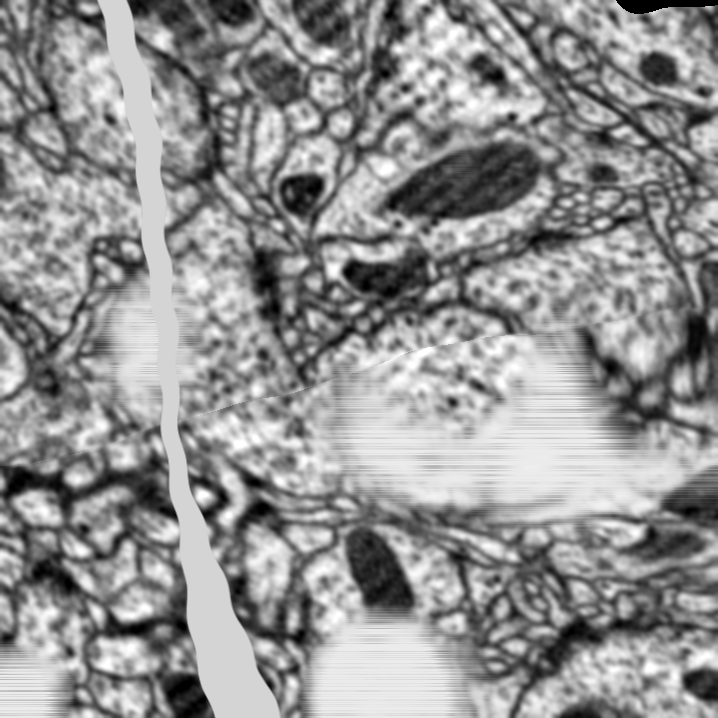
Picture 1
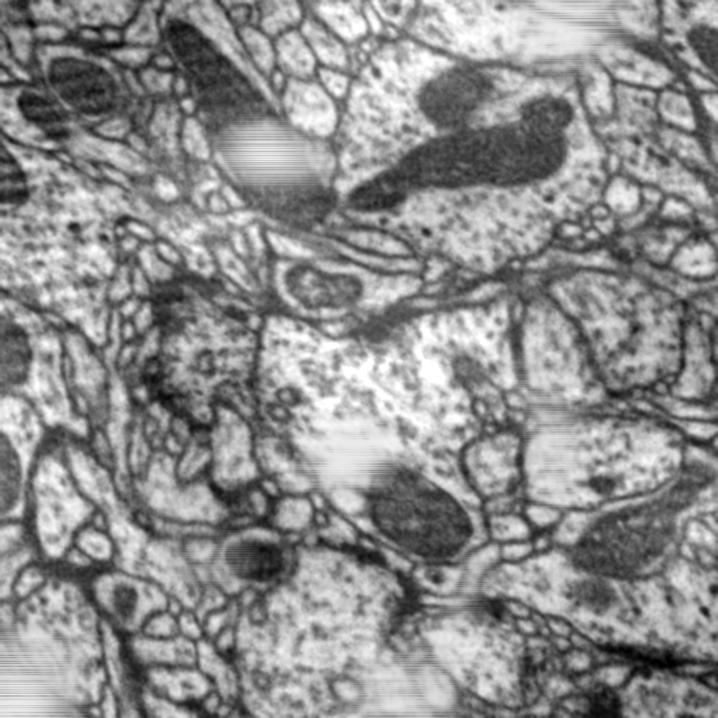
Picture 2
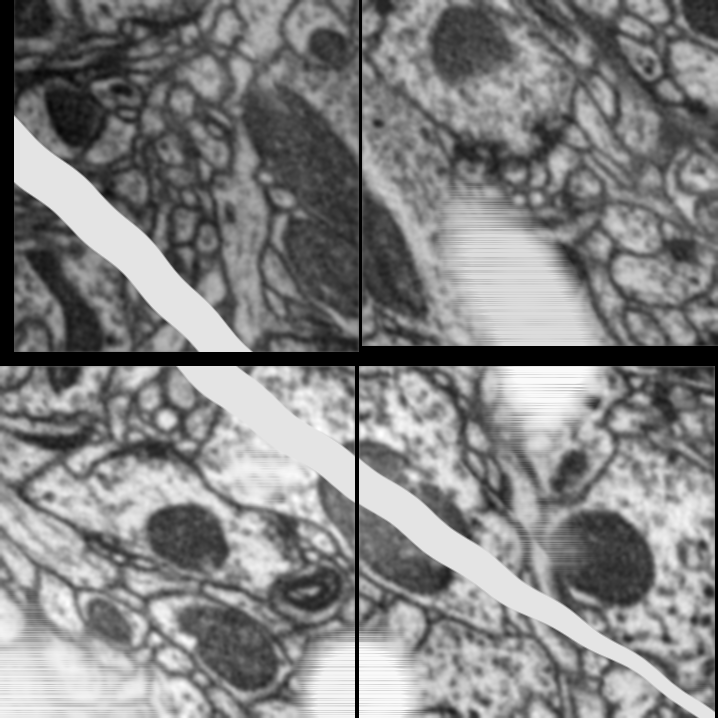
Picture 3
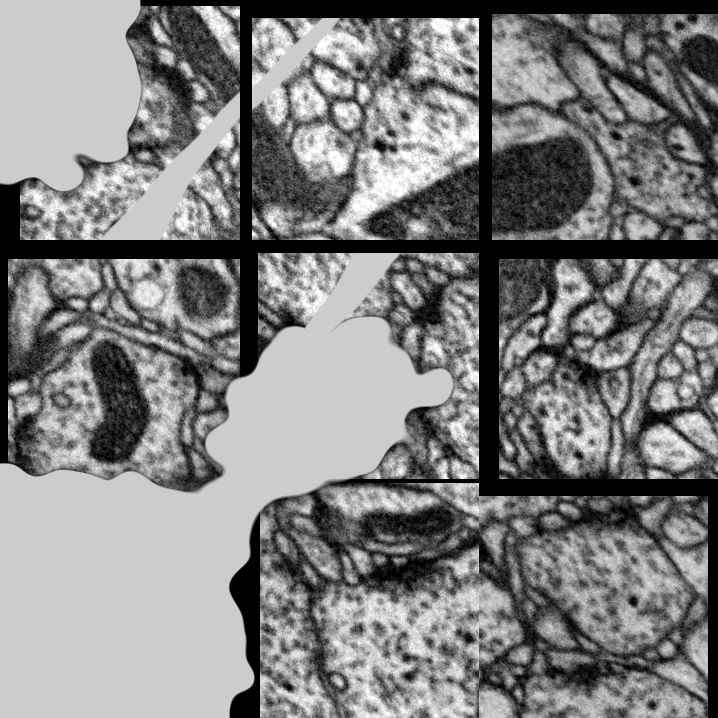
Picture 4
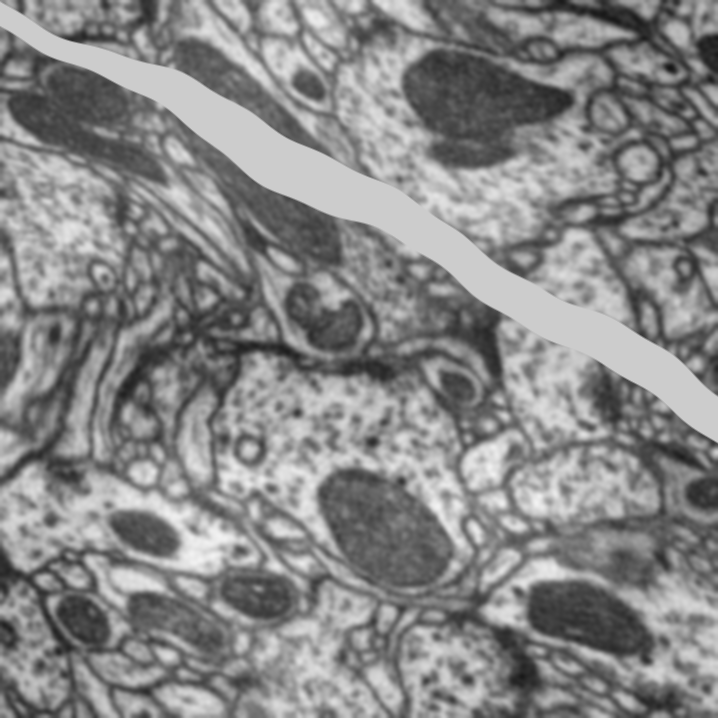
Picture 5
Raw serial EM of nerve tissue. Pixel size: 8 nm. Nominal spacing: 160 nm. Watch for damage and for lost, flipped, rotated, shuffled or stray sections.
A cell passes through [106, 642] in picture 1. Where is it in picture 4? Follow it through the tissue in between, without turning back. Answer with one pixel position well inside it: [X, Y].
[660, 446]

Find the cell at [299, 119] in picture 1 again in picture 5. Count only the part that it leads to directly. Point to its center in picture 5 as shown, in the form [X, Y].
[277, 16]

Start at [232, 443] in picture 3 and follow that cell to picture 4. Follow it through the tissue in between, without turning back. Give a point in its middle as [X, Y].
[413, 675]

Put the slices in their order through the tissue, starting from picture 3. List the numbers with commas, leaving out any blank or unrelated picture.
3, 5, 2, 4, 1

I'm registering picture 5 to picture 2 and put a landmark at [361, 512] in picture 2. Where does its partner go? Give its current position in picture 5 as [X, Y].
[339, 540]

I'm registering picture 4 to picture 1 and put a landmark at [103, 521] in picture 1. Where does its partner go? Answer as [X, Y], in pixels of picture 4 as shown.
[630, 326]

